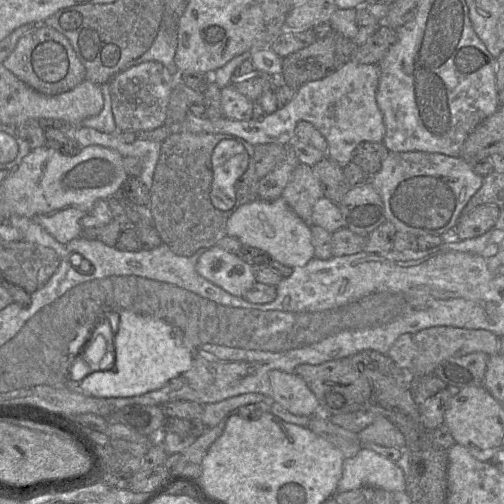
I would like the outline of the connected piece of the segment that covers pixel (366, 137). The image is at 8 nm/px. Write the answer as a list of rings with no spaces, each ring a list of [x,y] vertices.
[[[352,60],[323,79],[308,82],[301,86],[292,100],[274,113],[262,118],[232,120],[226,117],[208,119],[187,117],[177,124],[168,124],[170,132],[195,134],[228,134],[239,137],[252,146],[259,144],[290,144],[296,138],[295,129],[299,122],[310,122],[328,143],[327,156],[340,165],[352,159],[352,153],[363,141],[383,142],[385,124],[382,112],[376,101],[380,71],[377,64],[359,64]]]

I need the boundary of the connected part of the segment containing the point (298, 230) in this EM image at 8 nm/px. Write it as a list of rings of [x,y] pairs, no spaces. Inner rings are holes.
[[[280,197],[273,201],[255,201],[239,207],[228,219],[227,235],[268,252],[275,260],[289,267],[306,265],[314,257],[311,226],[305,223]]]

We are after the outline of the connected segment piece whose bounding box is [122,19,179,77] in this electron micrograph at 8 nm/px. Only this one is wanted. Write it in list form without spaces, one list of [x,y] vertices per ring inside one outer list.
[[[162,19],[160,29],[151,47],[139,58],[130,61],[127,66],[123,66],[122,71],[143,62],[155,61],[163,64],[174,77],[178,77],[179,71],[174,61],[176,49],[176,30],[165,28]]]

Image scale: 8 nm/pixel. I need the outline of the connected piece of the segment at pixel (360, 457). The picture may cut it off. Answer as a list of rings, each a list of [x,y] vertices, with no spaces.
[[[363,447],[354,457],[344,460],[337,492],[362,486],[403,492],[406,489],[406,477],[396,463]]]

